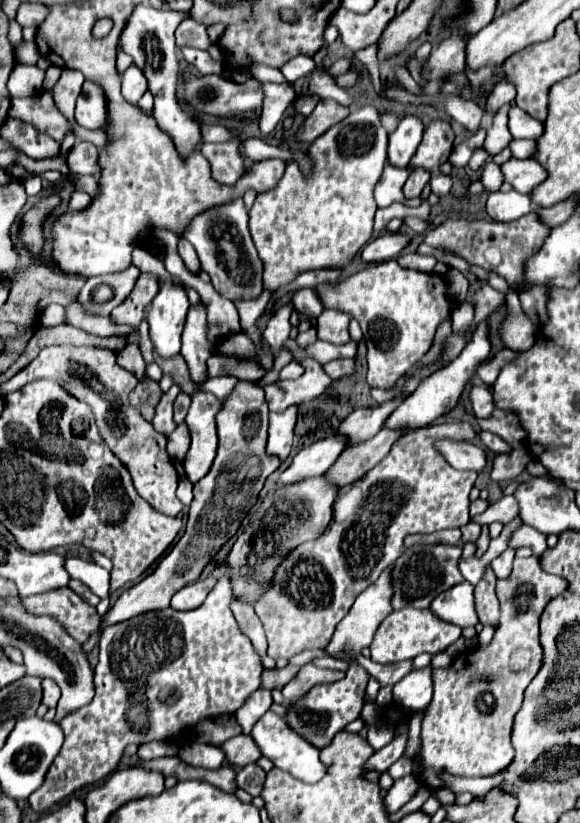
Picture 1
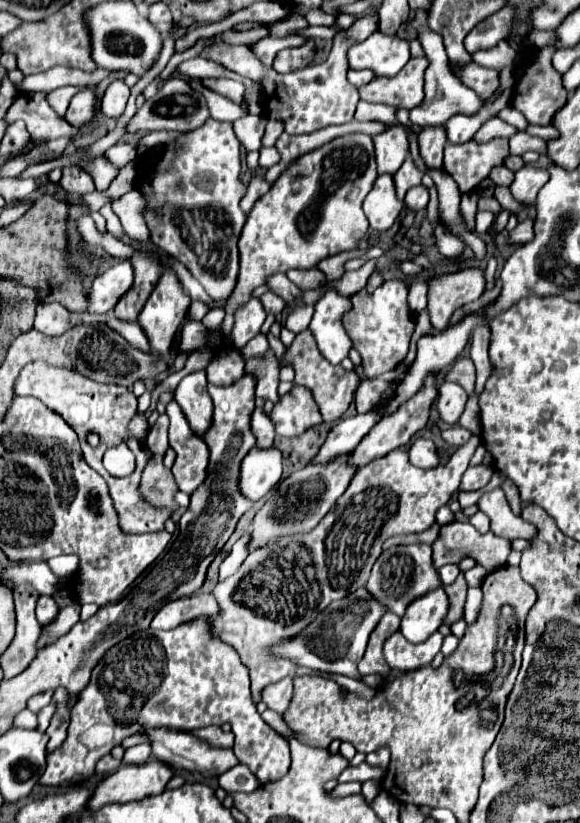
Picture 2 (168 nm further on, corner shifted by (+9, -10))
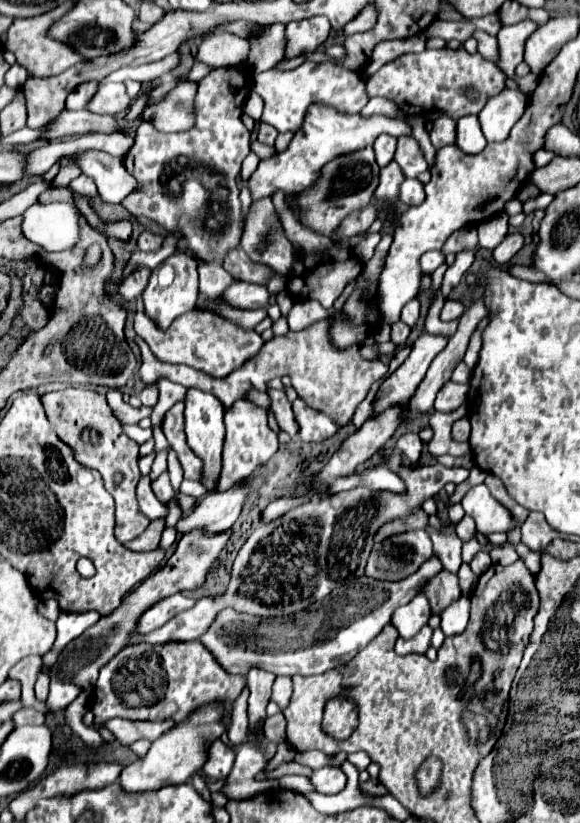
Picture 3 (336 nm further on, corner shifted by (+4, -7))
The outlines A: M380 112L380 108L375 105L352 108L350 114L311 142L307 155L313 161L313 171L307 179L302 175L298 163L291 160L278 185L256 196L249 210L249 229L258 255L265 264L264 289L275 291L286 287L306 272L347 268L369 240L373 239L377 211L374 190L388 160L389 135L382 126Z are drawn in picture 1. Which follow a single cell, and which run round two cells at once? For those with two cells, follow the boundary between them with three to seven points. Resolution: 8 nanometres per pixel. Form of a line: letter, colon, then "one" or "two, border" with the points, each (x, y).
A: one

